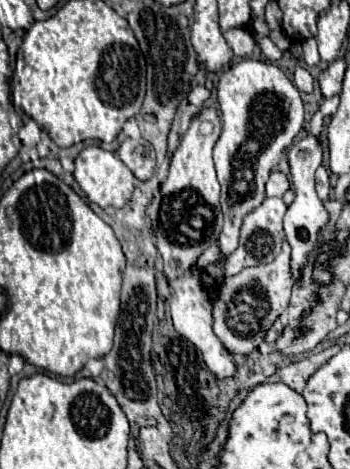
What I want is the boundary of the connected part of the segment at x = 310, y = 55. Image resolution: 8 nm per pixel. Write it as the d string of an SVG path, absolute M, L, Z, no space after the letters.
M307 38L303 42L303 60L307 62L307 66L317 66L320 62L320 55L317 52L317 42L315 38Z

